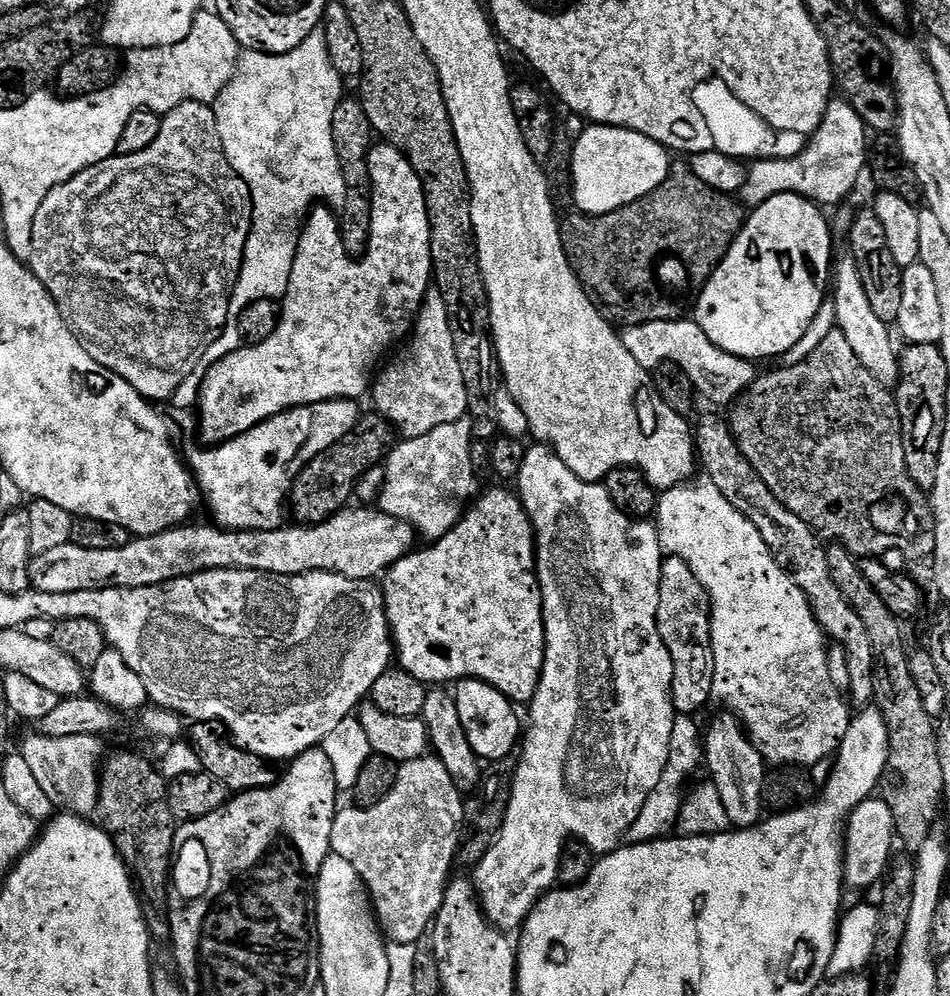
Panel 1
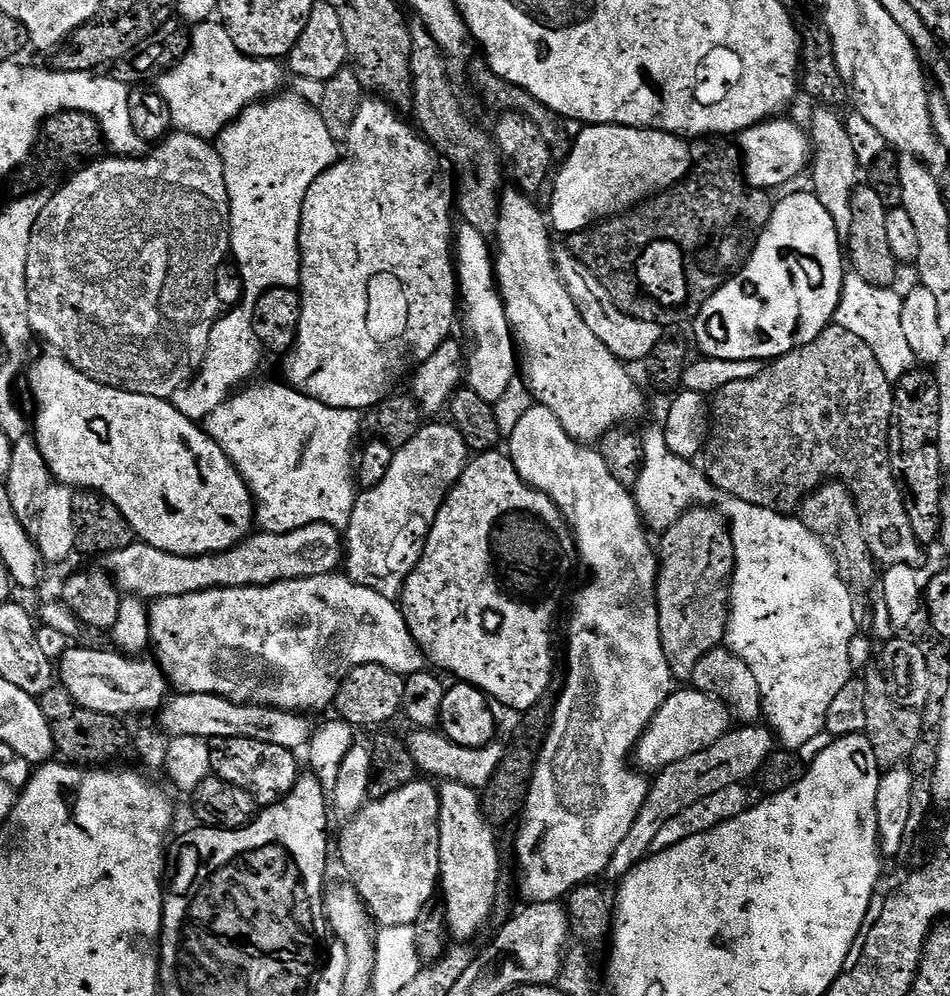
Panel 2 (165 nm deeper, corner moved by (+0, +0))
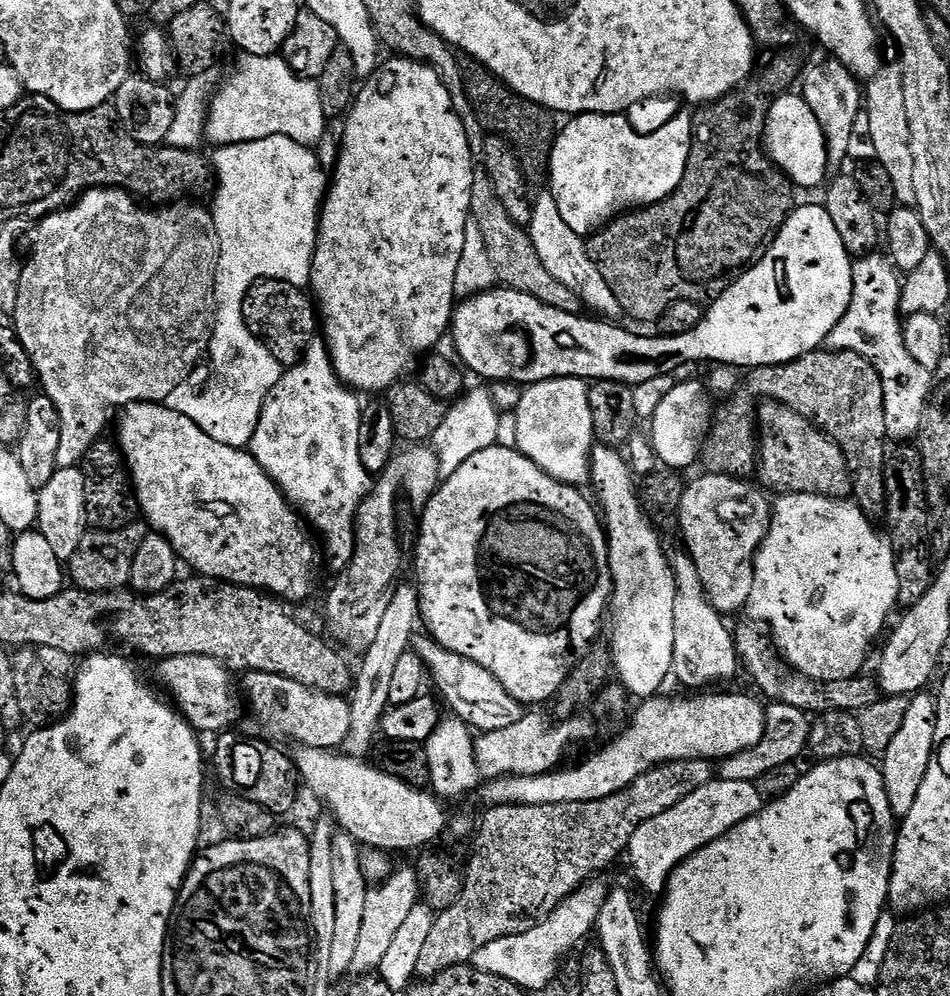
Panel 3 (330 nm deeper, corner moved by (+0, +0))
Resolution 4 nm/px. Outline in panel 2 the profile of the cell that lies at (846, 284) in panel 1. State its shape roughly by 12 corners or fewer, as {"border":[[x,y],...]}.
{"border":[[831,107],[812,116],[813,195],[842,240],[859,185],[856,148]]}

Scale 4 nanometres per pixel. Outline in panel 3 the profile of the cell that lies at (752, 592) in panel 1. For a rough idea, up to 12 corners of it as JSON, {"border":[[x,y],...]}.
{"border":[[775,497],[746,599],[789,666],[861,675],[900,598],[851,499]]}

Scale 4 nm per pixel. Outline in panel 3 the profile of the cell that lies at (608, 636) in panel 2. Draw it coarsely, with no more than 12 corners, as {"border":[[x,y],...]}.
{"border":[[529,384],[516,451],[555,480],[587,485],[596,431],[589,385]]}

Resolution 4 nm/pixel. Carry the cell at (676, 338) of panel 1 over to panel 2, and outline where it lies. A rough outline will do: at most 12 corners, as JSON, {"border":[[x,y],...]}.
{"border":[[570,250],[556,268],[586,326],[618,359],[644,362],[663,325],[623,312]]}

